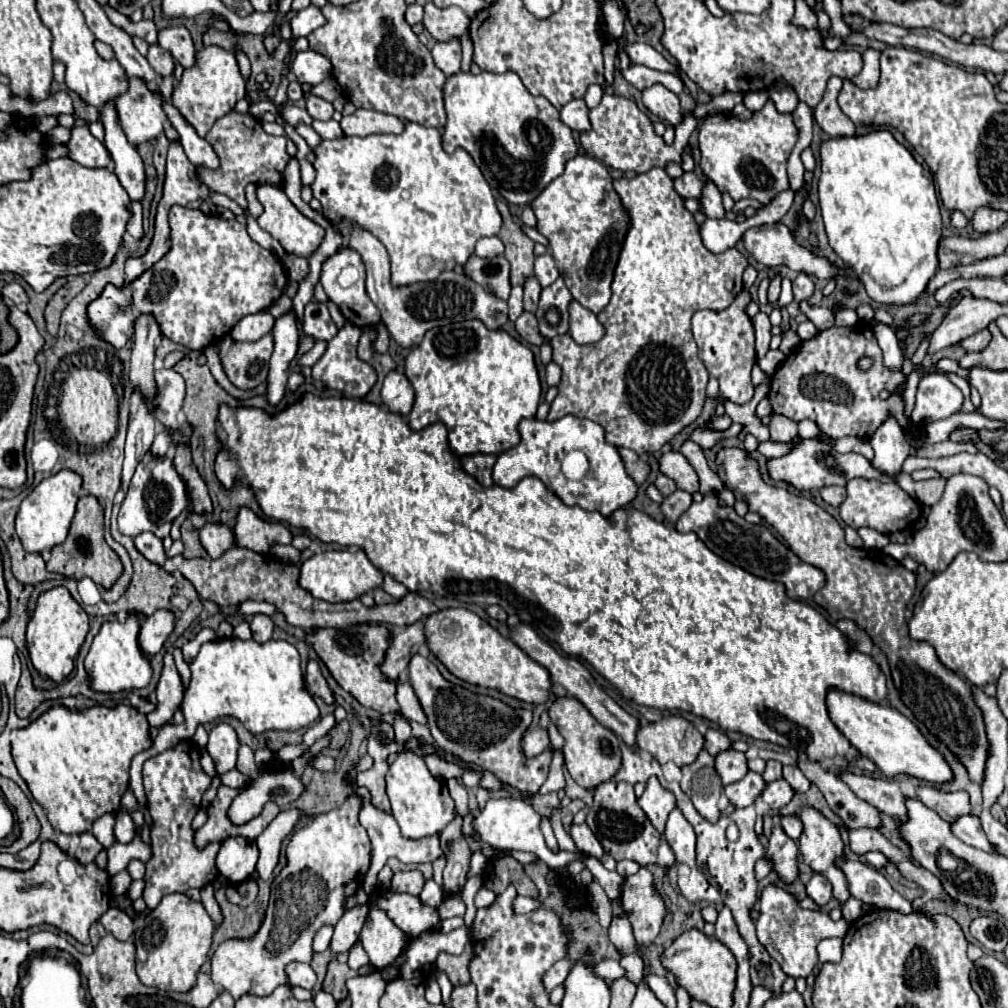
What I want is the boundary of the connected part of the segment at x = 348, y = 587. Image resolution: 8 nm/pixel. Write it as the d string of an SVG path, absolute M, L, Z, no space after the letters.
M330 550L314 554L310 560L306 560L300 566L300 586L306 588L314 598L326 600L326 602L350 602L366 594L368 590L374 590L382 586L384 572L376 568L364 550Z

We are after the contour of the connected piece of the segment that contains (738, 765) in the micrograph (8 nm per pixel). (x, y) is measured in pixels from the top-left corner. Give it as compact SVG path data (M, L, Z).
M726 750L716 756L716 772L722 778L724 786L730 786L738 780L742 780L748 772L746 756L736 750Z

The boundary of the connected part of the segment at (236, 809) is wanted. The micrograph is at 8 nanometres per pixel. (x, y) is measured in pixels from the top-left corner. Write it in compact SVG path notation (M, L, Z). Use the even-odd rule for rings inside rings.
M290 770L282 772L260 772L250 786L238 794L234 804L230 806L230 820L234 824L244 824L250 818L258 816L262 812L262 806L266 800L274 800L278 806L296 802L306 792L302 780L292 774Z

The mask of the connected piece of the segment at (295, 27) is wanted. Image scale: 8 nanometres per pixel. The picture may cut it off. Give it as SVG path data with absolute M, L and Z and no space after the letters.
M310 4L308 8L300 10L300 12L292 18L292 22L290 22L292 40L296 40L296 38L300 38L300 36L308 36L312 30L316 30L318 26L322 26L324 22L326 22L326 20L324 20L320 8L316 8L316 6Z

